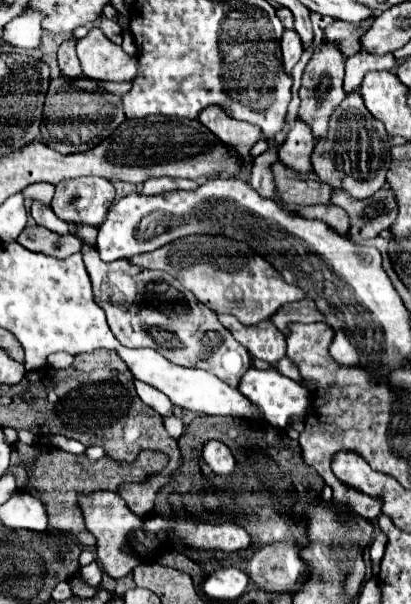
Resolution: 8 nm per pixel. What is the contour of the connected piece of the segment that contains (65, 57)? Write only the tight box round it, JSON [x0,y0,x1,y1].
[58,38,82,78]

